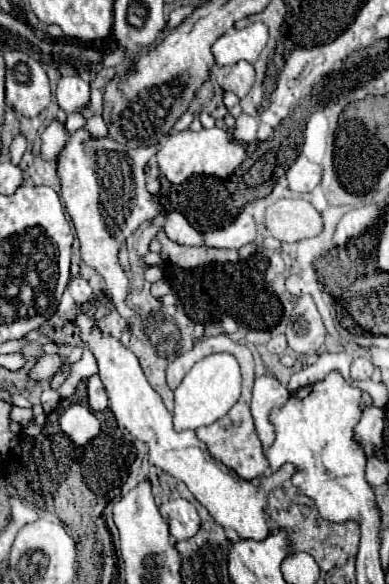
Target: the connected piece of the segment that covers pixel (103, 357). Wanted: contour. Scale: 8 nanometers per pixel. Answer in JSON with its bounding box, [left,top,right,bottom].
[75,312,281,540]

